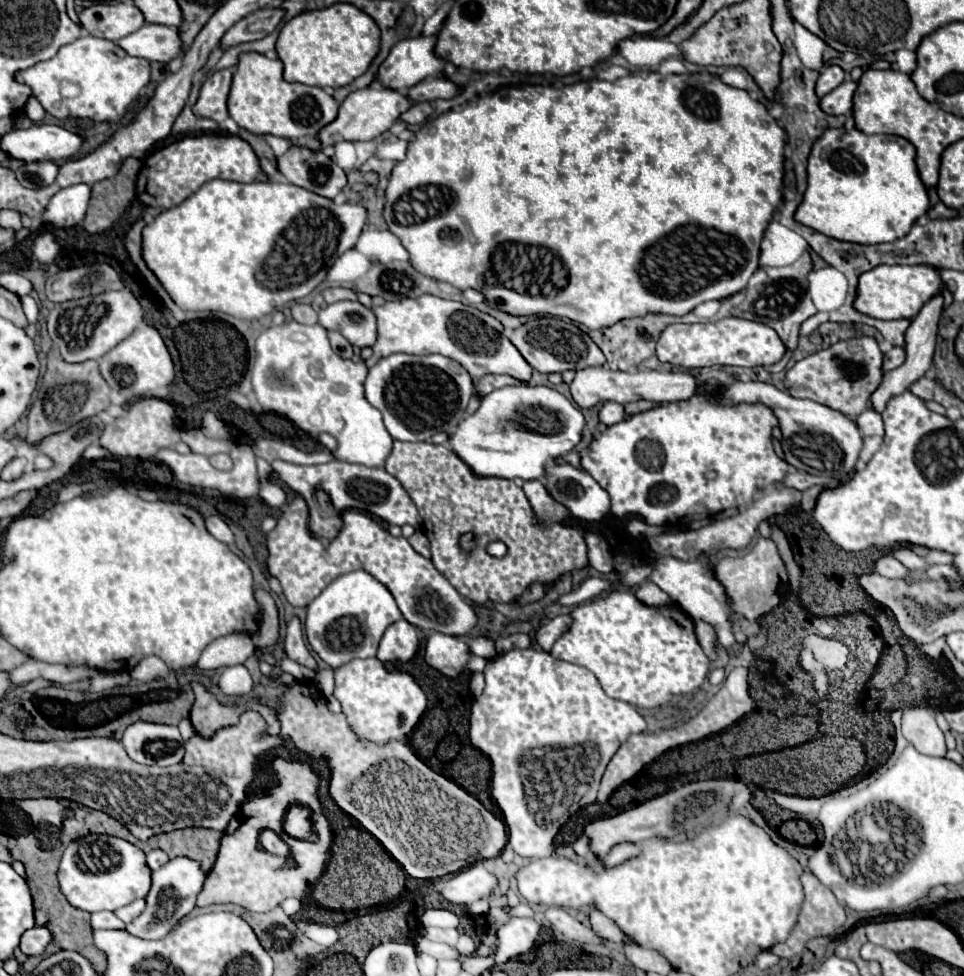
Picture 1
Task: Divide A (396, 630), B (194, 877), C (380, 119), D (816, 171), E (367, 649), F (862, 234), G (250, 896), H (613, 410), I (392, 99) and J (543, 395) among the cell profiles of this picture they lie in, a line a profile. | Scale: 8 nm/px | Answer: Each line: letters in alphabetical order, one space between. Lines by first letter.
A
B
C I
D F
E
G
H
J

